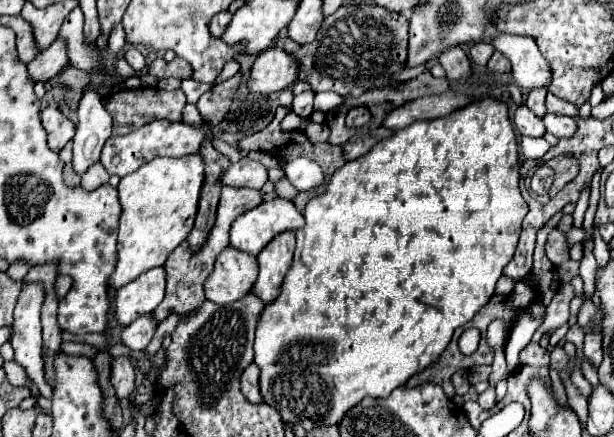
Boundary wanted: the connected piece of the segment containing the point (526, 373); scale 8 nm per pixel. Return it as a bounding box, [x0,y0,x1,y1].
[502,366,550,416]

